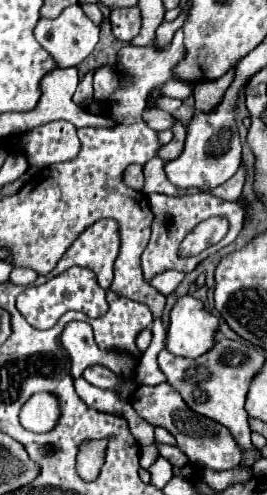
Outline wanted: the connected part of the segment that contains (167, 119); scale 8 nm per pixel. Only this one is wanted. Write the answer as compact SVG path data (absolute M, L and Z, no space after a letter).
M146 108L142 114L142 120L152 128L152 130L168 130L174 122L172 114L160 110L160 108Z

